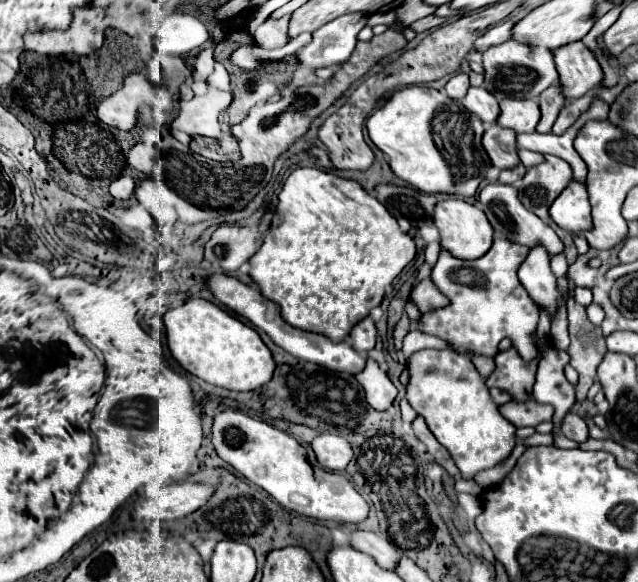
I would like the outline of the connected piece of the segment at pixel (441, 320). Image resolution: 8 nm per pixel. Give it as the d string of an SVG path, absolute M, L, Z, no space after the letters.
M505 237L495 239L493 247L475 261L461 261L443 249L431 271L431 279L449 297L451 305L423 315L421 323L411 323L411 329L441 337L461 355L479 353L493 357L499 341L507 337L525 361L533 361L537 357L533 337L539 323L539 309L517 279L517 269L527 253L527 247L511 243Z

